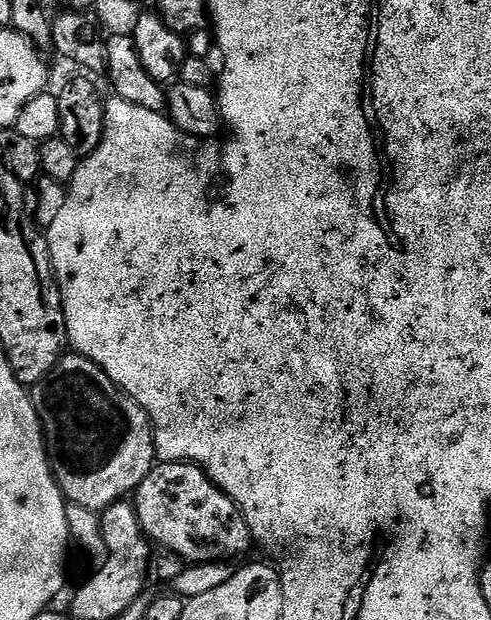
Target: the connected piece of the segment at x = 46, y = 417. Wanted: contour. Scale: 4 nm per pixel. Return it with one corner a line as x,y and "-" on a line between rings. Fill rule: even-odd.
73,351
62,357
56,367
44,377
41,384
36,386
31,393
33,406
36,407
38,415
41,416
41,424
45,426
45,432
48,440
53,441
57,446
52,446
51,453
55,458
55,472
57,482
65,495
65,500
69,505
78,505
79,507
87,507
104,511
110,509
116,501
128,498
138,487
139,483
143,483
143,479
147,479
147,475
153,470
154,464
157,461
157,448
155,447
155,439
153,438
153,421
147,415
147,411
143,411
143,407
139,407
139,403
135,403
115,382
100,369
94,361
82,357
80,353

